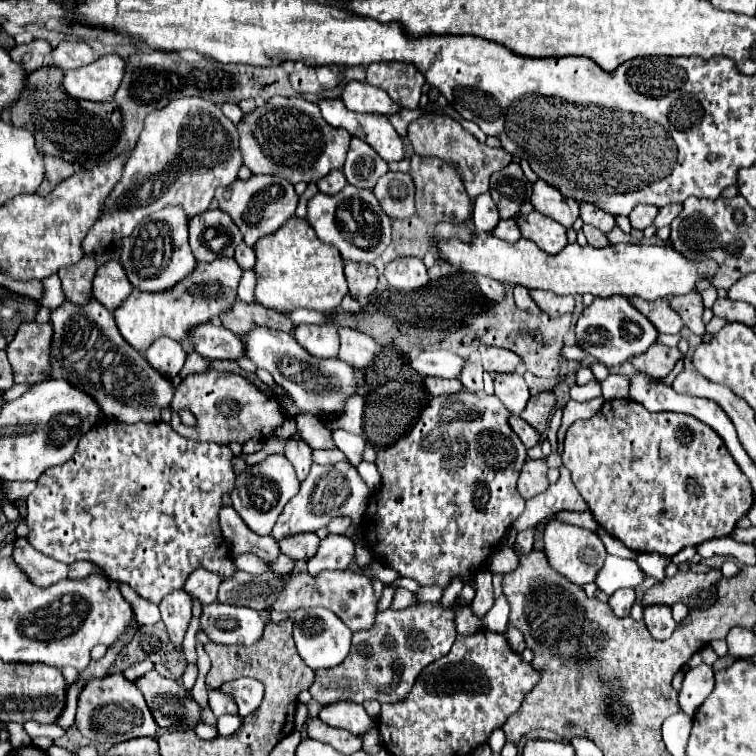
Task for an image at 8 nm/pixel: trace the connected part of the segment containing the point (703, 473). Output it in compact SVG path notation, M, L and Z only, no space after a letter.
M631 399L605 401L603 407L591 419L583 419L583 421L573 423L571 429L567 431L567 437L565 437L563 465L571 471L571 477L573 477L573 483L577 487L577 491L581 493L585 503L589 505L589 511L593 513L597 523L607 533L617 537L625 547L629 547L633 551L641 551L641 553L659 553L659 555L665 555L665 557L673 557L675 553L679 553L687 545L697 547L697 545L701 545L701 543L705 543L709 539L727 537L727 535L733 533L735 523L743 515L747 515L747 511L753 505L753 489L749 485L749 479L741 473L739 465L733 461L733 457L727 451L723 439L709 425L705 425L699 419L695 419L691 415L685 415L685 413L649 413L641 403L635 403Z

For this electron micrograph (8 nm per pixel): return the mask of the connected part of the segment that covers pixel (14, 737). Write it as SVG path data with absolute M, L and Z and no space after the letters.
M7 723L9 727L9 741L13 747L21 747L21 745L31 745L31 739L29 735L25 733L23 725L17 725L17 723Z

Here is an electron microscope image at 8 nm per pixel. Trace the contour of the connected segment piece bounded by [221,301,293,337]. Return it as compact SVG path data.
M237 301L233 309L221 317L223 325L233 331L235 335L243 337L255 327L269 327L269 329L279 329L279 331L291 331L293 323L287 315L275 311L275 309L265 309L259 303L243 303Z

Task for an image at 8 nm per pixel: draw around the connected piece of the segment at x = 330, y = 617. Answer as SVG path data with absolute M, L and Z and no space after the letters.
M299 609L295 613L293 637L297 643L299 657L313 671L337 667L339 663L343 663L351 649L351 631L333 613L329 613L329 609Z

